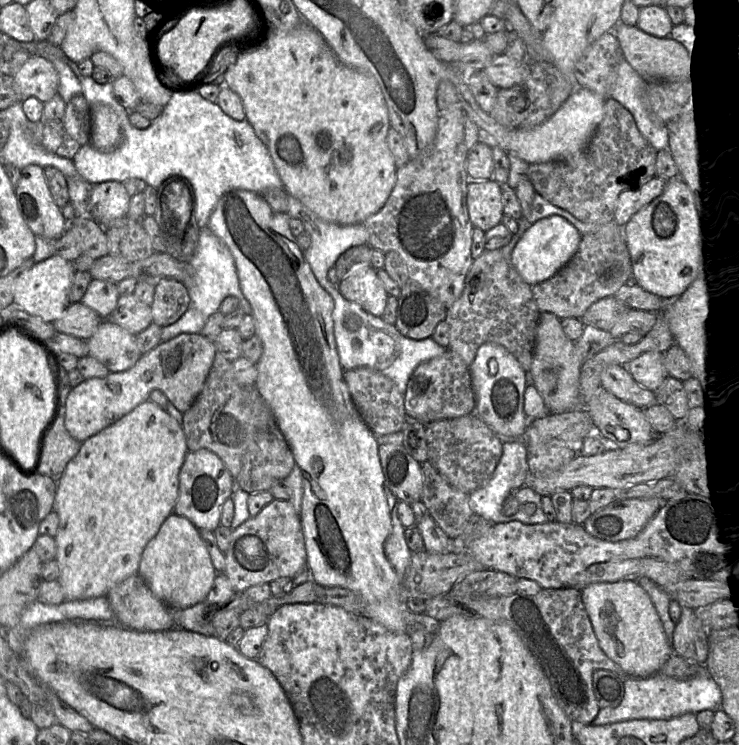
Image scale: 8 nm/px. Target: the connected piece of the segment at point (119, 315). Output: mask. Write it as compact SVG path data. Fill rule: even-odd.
M133 294L120 296L108 320L132 334L138 334L152 323L151 308Z

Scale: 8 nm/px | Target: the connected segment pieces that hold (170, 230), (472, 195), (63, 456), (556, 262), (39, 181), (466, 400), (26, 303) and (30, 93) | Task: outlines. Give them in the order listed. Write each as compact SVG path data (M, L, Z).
M171 176L157 188L156 209L152 217L158 225L164 244L164 251L161 253L169 254L182 262L189 262L198 245L200 227L197 224L194 204L191 202L189 182L186 179Z
M493 179L470 181L467 188L467 207L474 227L485 233L499 223L503 216L503 187Z
M61 409L57 421L48 434L39 473L55 482L61 478L67 463L78 453L81 442L74 439L64 426L64 413Z
M553 215L527 225L514 247L511 263L530 286L546 281L558 273L577 252L582 234L565 218Z
M42 167L21 169L14 193L19 212L34 236L56 241L64 234L68 223L52 198Z
M449 348L442 355L424 361L415 368L404 397L408 417L423 423L467 415L473 413L476 407L470 367Z
M52 255L41 262L34 263L29 270L15 279L13 303L30 315L39 317L44 321L53 322L58 319L71 304L69 292L75 274L71 262L60 256Z
M30 56L13 78L22 100L34 97L45 104L58 94L58 73L54 65L43 57Z

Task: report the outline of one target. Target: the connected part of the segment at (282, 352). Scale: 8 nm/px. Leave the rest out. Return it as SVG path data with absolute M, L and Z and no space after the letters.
M236 189L225 193L219 199L209 218L207 227L225 243L234 258L240 288L252 308L251 313L256 325L255 335L261 339L263 344L263 353L257 362L258 377L255 384L272 411L280 430L293 452L295 462L301 469L303 497L300 518L305 537L307 564L310 570L310 576L321 586L342 587L351 590L358 594L364 603L362 615L376 621L392 632L408 632L409 625L405 620L405 611L408 607L406 600L402 597L402 582L410 564L412 551L409 549L405 540L405 527L398 517L397 505L399 500L386 483L380 462L378 438L360 416L344 379L345 370L340 363L334 335L334 300L317 281L304 255L304 251L299 247L296 237L291 232L289 219L290 216L287 213L274 211L261 194Z

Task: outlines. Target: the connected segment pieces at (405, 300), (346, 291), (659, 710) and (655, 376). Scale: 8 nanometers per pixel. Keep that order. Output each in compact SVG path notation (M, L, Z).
M409 280L399 296L395 326L402 335L422 340L432 336L446 314L445 304Z
M371 265L350 271L340 281L339 291L347 300L379 317L383 315L389 297L377 270Z
M661 673L646 678L626 677L624 698L620 705L614 708L600 708L592 724L602 726L628 720L665 720L686 713L716 711L721 707L721 701L721 688L711 675L687 680L679 680Z
M645 352L624 366L637 383L653 391L657 391L667 377L661 352Z

